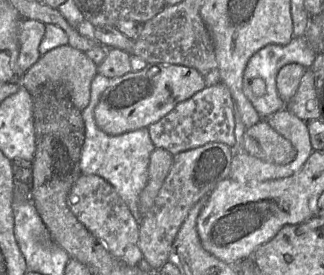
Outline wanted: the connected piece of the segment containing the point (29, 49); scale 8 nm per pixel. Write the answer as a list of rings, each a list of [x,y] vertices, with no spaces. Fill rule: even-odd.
[[[21,18],[18,23],[19,55],[17,64],[26,72],[40,57],[39,44],[45,33],[45,24],[33,19]]]

